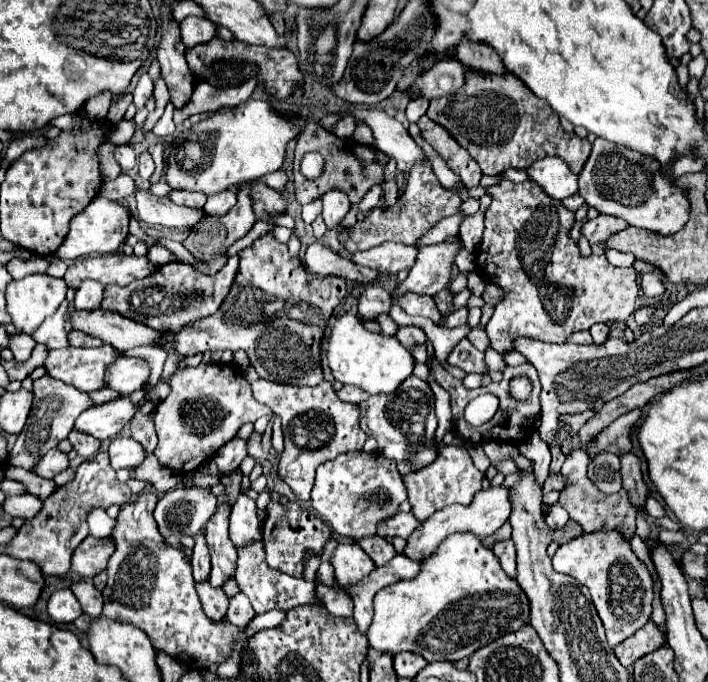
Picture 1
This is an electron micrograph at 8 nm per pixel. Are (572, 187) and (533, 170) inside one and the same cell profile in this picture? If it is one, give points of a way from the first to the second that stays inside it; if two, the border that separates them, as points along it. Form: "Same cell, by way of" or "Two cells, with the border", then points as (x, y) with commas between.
Same cell, by way of (545, 178)

